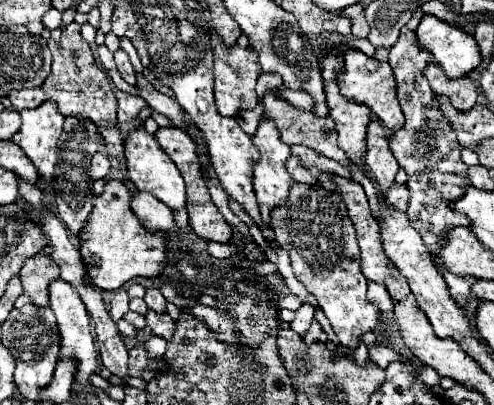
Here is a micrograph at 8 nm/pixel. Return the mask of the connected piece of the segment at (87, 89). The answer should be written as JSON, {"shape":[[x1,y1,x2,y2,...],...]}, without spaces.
{"shape":[[71,22,69,26,65,26,59,40,49,38,49,50,53,54,53,68,51,68,51,76,43,82,43,90,45,90,47,98,57,104,57,110,63,112,63,116,79,114,83,118,93,120,95,126,99,128,99,134,105,138,109,154,117,156,121,160,121,168,125,170,123,140,121,140,119,126,117,126,117,116,115,116,117,98,111,90,107,70,101,68,95,62,89,44,85,42,85,38,79,32,79,24]]}

